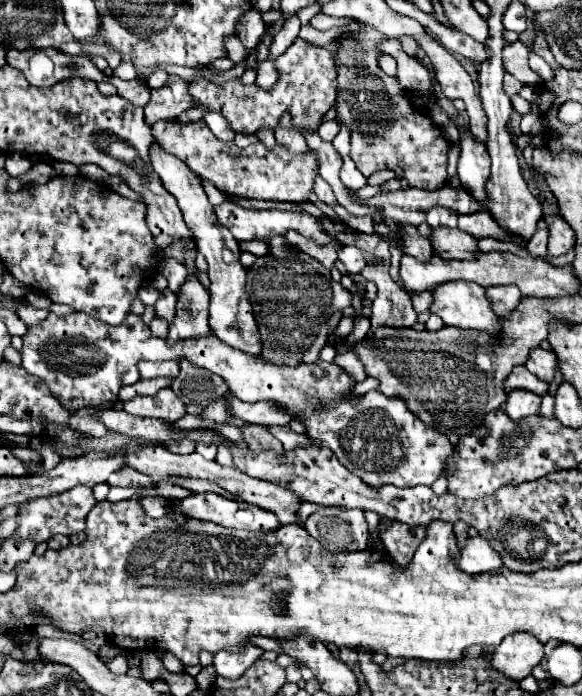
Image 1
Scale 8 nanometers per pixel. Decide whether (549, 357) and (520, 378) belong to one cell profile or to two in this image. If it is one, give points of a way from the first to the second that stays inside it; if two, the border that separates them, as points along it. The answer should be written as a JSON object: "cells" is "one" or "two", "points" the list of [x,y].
{"cells":"two","points":[[524,365],[530,372],[532,372],[533,375],[536,375],[538,376],[538,378],[541,378],[542,380],[545,380],[549,383]]}

